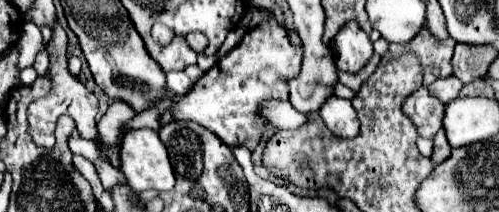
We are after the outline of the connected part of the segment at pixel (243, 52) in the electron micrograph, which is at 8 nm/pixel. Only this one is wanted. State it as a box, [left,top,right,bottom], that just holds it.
[171,17,303,151]

